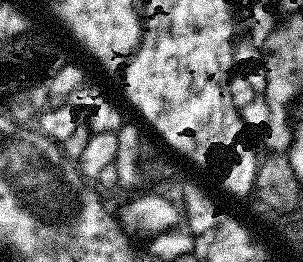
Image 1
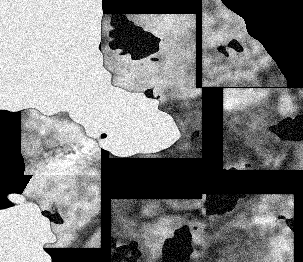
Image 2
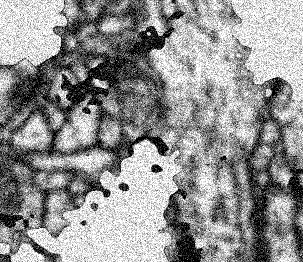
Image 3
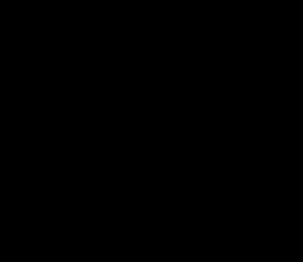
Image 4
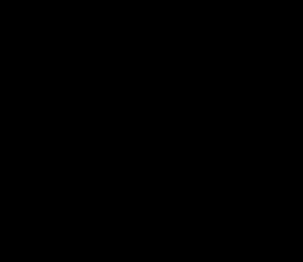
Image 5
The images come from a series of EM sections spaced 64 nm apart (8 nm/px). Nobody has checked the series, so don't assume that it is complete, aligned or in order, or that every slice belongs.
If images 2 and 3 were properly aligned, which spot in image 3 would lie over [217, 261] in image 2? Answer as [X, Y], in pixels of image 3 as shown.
[26, 76]

